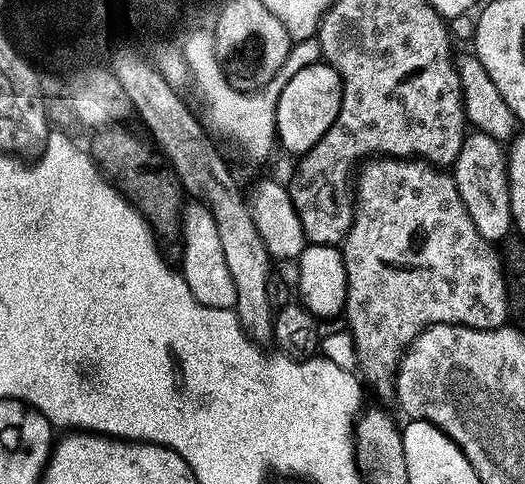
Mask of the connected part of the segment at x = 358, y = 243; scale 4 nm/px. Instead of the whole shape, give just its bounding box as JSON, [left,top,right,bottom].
[341,156,508,399]

